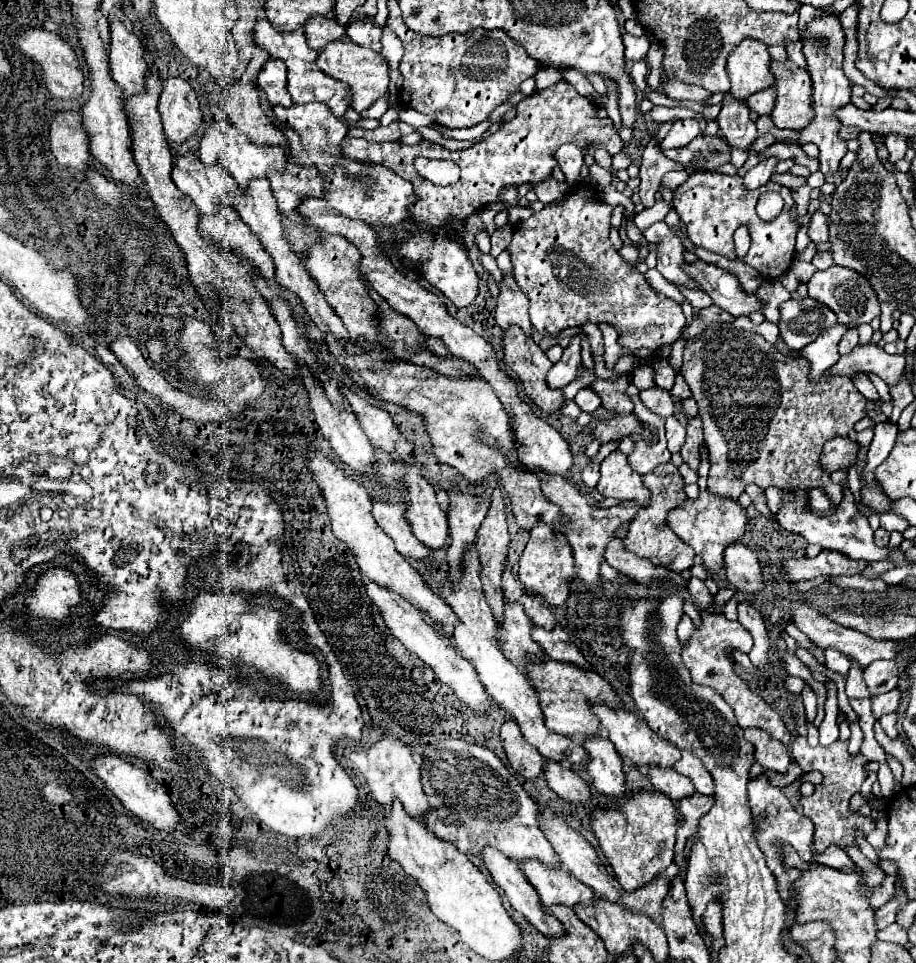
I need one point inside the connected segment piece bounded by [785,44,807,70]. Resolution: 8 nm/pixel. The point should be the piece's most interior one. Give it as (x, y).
(796, 56)

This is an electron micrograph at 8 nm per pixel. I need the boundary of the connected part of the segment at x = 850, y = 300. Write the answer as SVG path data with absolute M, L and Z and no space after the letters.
M833 264L827 270L817 270L811 276L811 280L807 282L807 286L809 286L809 296L827 304L839 316L841 324L859 326L859 324L871 322L875 316L879 316L879 298L877 298L873 286L869 284L869 280L865 276L861 276L859 272L855 272L851 268Z

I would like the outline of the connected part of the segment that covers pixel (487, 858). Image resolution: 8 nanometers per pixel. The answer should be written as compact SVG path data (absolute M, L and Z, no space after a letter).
M485 848L481 854L487 870L491 872L497 886L501 886L515 910L519 910L539 932L547 938L565 936L563 924L543 910L537 890L529 884L527 876L521 872L517 862L503 856L503 852L495 848Z

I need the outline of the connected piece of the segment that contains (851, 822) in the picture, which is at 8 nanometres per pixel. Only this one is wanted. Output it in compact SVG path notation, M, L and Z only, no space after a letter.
M799 736L793 746L791 746L791 756L793 760L803 768L803 772L809 770L819 770L823 774L823 782L817 786L815 794L801 798L801 808L803 814L815 824L815 852L825 852L829 846L857 846L857 832L867 836L869 832L875 830L875 822L869 816L861 816L859 812L853 812L849 806L849 800L853 794L861 790L861 784L867 778L867 768L865 764L869 762L861 752L851 754L849 752L849 742L837 740L829 746L815 746L811 748L807 744L805 736Z

